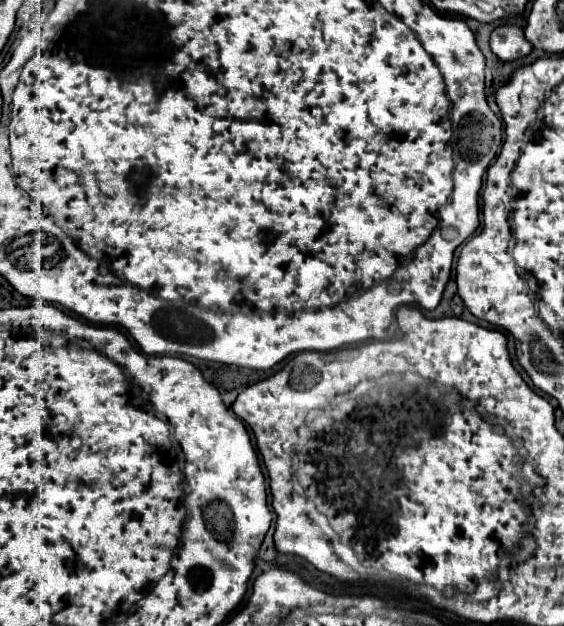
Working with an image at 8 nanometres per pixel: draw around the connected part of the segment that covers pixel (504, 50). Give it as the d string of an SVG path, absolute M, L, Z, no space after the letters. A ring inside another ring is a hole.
M508 22L494 28L490 38L490 48L502 62L512 62L528 56L532 50L532 44L528 44L522 26Z

